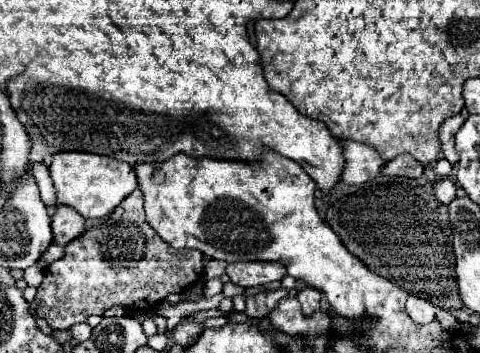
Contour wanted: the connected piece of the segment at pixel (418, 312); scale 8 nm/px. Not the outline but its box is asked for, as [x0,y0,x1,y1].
[406,295,442,323]

